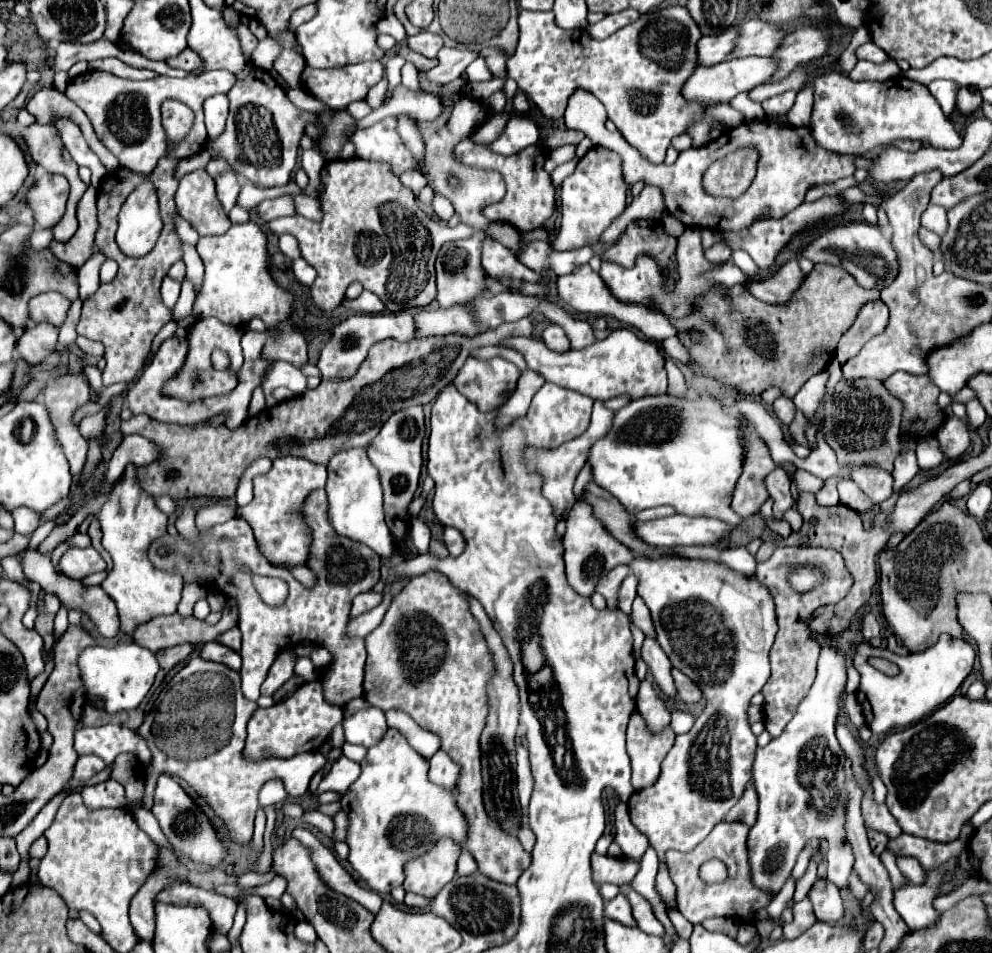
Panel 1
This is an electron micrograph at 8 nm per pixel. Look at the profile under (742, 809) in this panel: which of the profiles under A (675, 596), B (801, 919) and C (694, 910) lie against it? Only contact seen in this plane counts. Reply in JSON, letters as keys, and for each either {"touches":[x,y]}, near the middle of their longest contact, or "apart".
{"A":{"touches":[738,799]},"B":"apart","C":{"touches":[738,821]}}

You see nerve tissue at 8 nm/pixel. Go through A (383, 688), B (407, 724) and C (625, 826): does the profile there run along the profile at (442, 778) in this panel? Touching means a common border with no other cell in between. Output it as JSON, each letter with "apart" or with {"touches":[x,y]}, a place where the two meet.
{"A":{"touches":[454,762]},"B":{"touches":[434,753]},"C":"apart"}

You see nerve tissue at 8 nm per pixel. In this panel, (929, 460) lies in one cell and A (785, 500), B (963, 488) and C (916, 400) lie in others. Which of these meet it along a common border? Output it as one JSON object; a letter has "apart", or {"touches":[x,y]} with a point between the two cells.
{"A":"apart","B":"apart","C":{"touches":[927,438]}}

